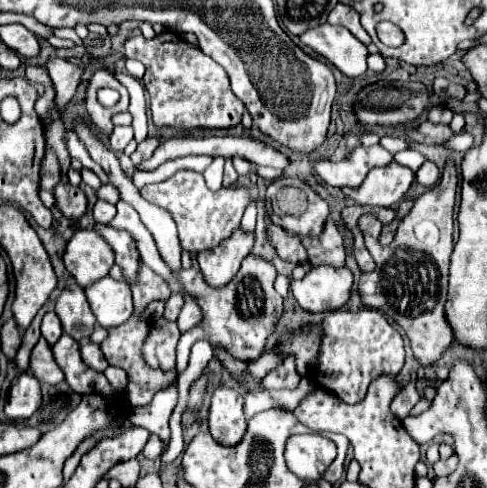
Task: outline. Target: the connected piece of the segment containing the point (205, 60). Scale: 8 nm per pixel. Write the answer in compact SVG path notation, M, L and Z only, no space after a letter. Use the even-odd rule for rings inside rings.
M173 31L159 33L153 39L131 35L125 41L125 55L129 59L139 59L147 69L143 85L151 97L151 115L157 127L171 127L181 135L189 135L195 129L231 129L241 123L245 105L231 91L225 69L207 57L199 47L189 45L181 35Z

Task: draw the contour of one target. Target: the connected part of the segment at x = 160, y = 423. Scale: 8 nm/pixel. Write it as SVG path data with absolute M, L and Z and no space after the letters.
M173 383L171 389L165 389L153 397L153 401L147 407L137 407L129 413L131 423L139 423L141 427L149 429L151 433L157 433L163 443L169 441L169 415L173 413L173 407L177 405L177 385Z

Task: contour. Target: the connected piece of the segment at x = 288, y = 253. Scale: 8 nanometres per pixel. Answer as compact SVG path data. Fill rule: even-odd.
M269 223L269 239L277 249L277 255L289 263L307 263L307 253L295 235L289 235L281 227Z

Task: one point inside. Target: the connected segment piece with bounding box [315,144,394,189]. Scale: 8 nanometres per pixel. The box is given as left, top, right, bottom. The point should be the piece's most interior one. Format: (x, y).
(351, 172)

